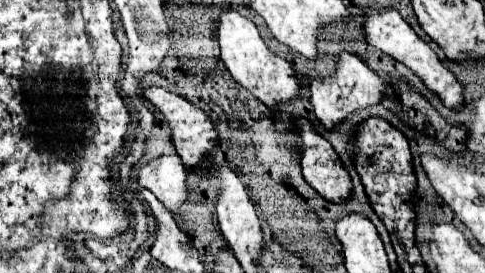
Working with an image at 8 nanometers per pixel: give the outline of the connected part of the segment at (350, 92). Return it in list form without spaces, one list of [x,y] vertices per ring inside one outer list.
[[[341,51],[335,55],[335,75],[333,77],[323,79],[323,81],[311,79],[307,89],[309,89],[309,101],[313,105],[313,111],[325,129],[333,129],[339,121],[347,119],[351,111],[365,107],[365,105],[379,103],[381,97],[387,93],[393,95],[393,89],[385,85],[385,81],[375,71],[371,71],[363,59],[359,59],[357,55],[349,51]]]

